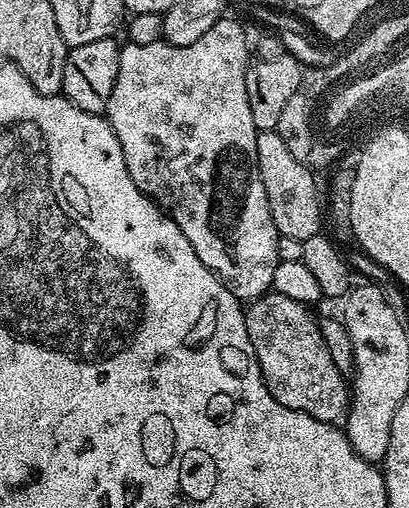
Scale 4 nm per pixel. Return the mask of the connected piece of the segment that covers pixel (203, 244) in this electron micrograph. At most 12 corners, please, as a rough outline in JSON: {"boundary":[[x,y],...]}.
{"boundary":[[232,16],[129,42],[107,117],[127,172],[238,300],[275,220]]}

